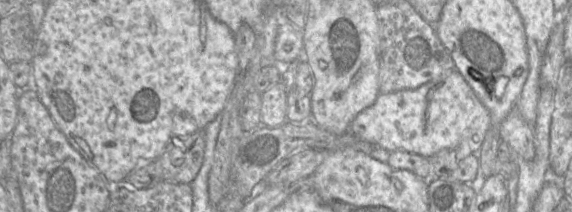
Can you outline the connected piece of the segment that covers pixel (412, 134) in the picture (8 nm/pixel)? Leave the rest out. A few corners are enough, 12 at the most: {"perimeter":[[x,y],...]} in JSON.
{"perimeter":[[458,70],[380,93],[350,130],[391,151],[478,154],[487,108]]}

